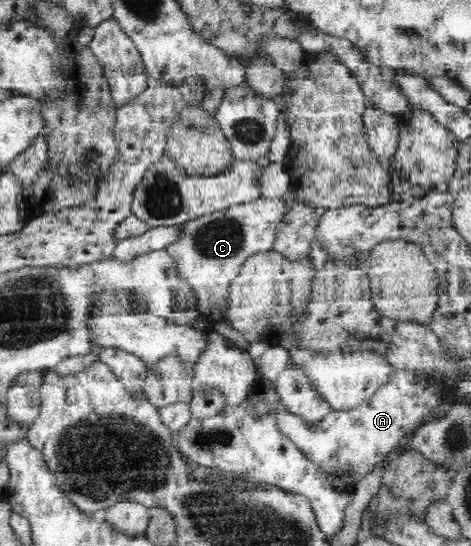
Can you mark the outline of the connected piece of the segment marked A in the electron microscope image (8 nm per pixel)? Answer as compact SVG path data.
M396 369L389 375L386 383L357 408L343 411L332 411L317 425L305 425L298 417L283 409L275 389L275 382L258 376L253 383L259 385L259 394L248 397L255 406L262 403L267 409L274 410L278 418L279 429L303 451L305 457L317 463L329 476L345 478L346 484L352 487L373 468L391 454L401 440L410 437L419 426L425 425L434 418L437 412L447 412L452 404L447 402L447 395L437 393L437 385L429 379L421 379L412 369Z

